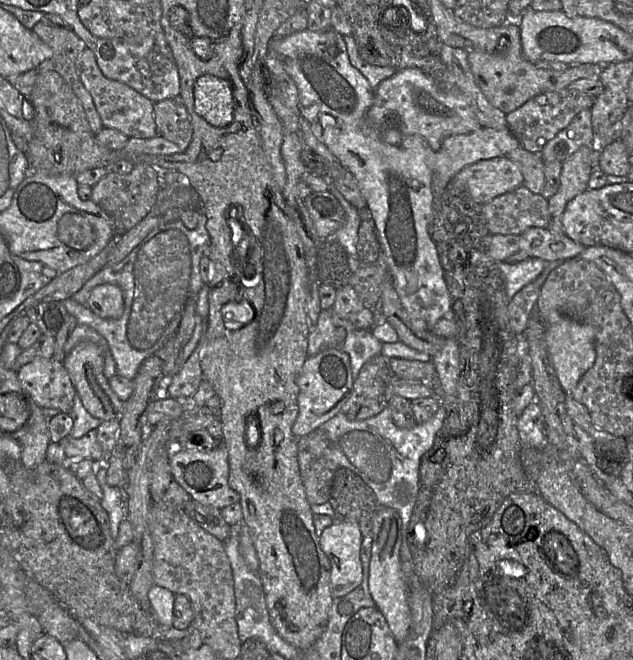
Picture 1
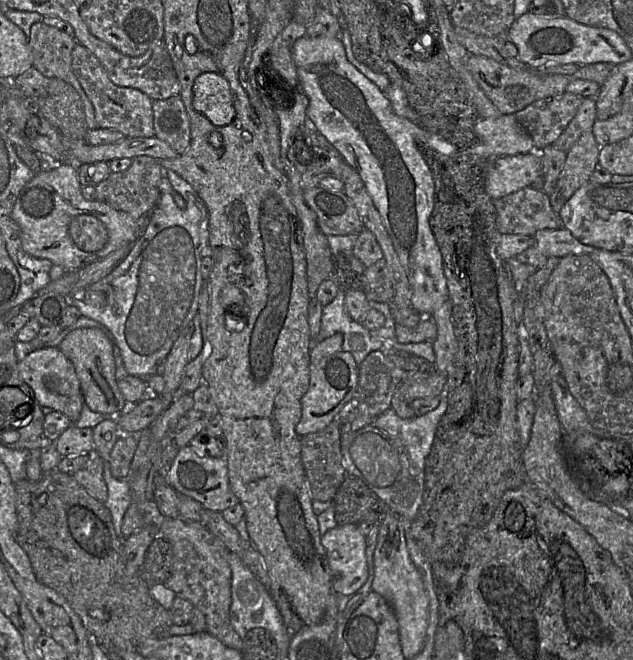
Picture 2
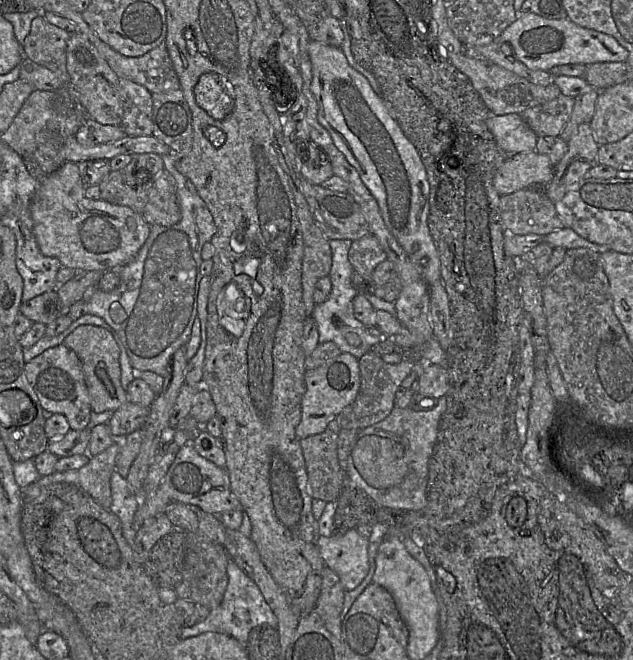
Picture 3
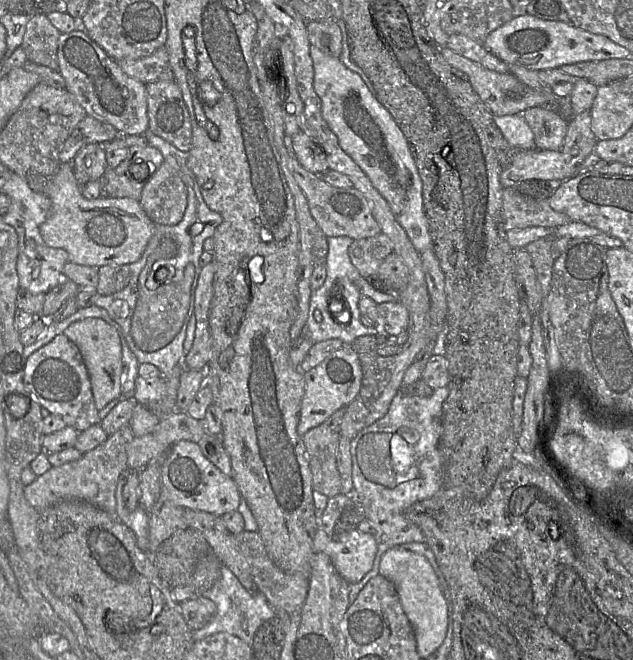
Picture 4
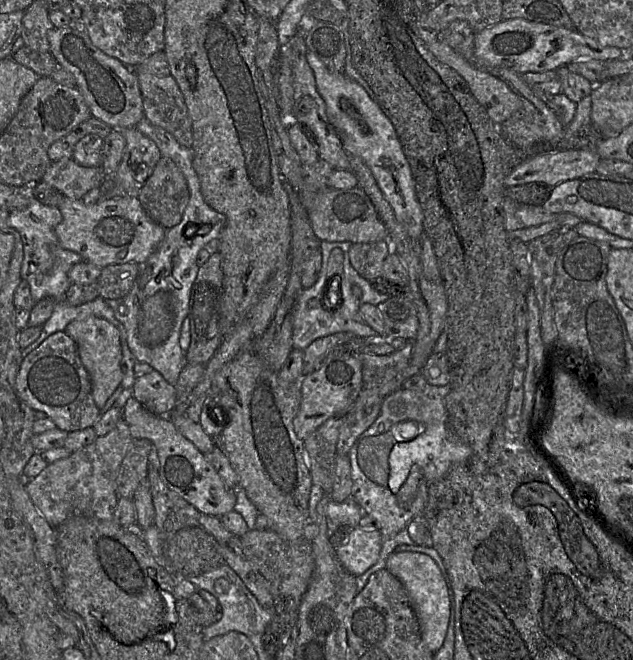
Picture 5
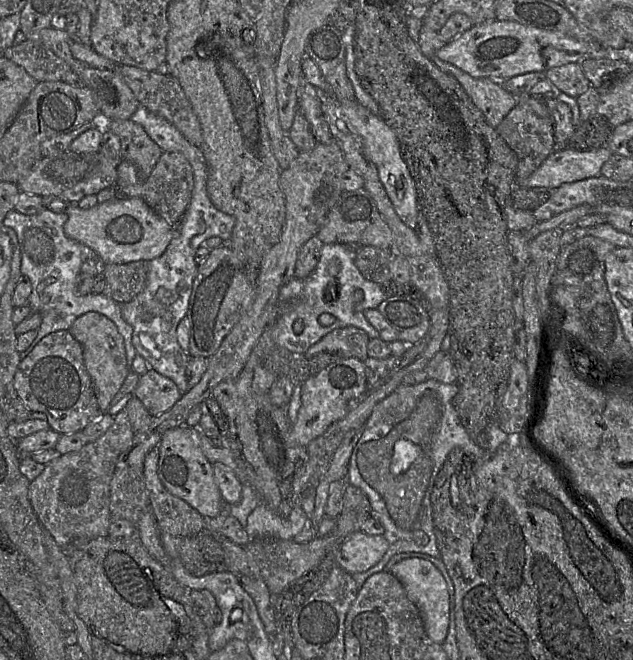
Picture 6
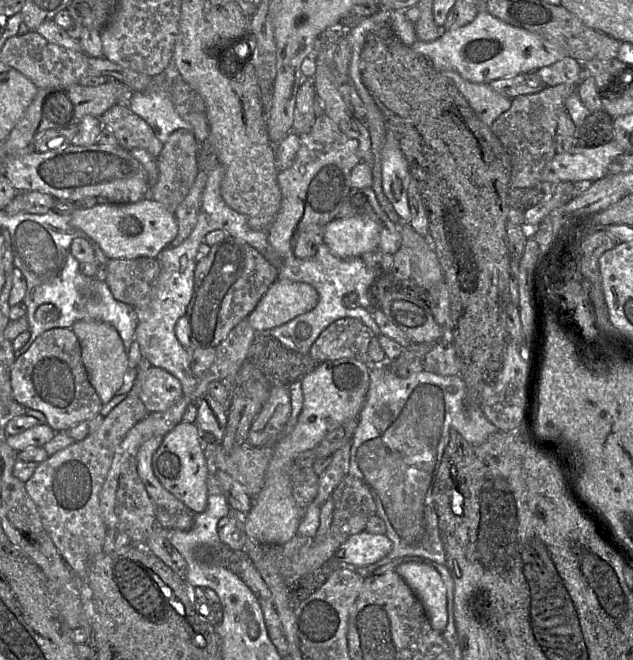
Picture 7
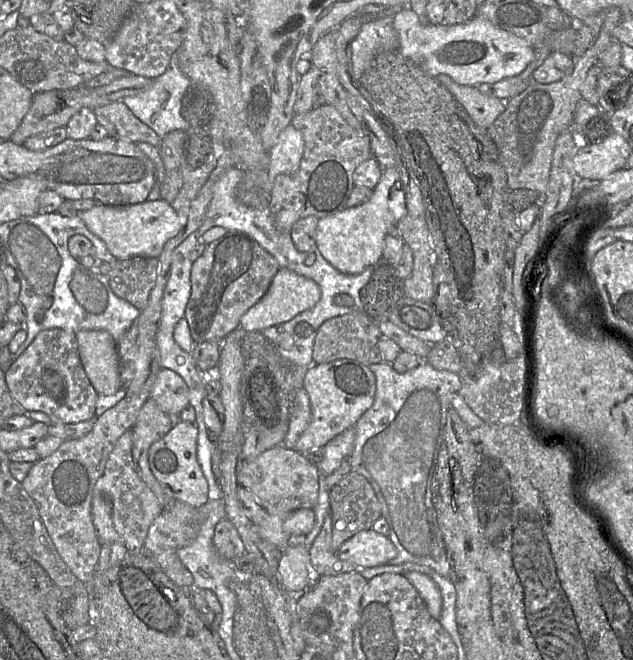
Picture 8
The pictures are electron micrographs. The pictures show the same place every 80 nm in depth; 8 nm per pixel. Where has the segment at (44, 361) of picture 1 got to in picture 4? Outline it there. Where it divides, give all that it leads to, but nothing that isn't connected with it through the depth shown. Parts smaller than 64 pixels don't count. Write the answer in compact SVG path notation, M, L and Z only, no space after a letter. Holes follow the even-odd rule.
M65 334L55 336L26 359L23 383L43 408L61 416L66 425L76 431L82 432L100 423L87 368L79 349Z

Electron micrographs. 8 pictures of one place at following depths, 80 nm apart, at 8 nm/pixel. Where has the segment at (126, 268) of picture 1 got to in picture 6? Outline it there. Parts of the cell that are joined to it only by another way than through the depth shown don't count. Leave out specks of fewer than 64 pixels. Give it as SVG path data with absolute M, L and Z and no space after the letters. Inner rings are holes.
M140 105L130 118L140 124L150 138L165 151L182 153L193 170L194 187L190 203L181 220L175 225L175 235L164 253L148 262L147 280L144 289L131 301L120 303L123 319L132 326L132 344L148 366L171 379L184 393L189 390L186 367L189 354L177 342L176 329L186 316L198 265L195 254L210 237L220 237L228 242L235 225L235 218L218 210L211 202L207 189L208 168L200 147L192 145L181 132L166 119L148 111Z

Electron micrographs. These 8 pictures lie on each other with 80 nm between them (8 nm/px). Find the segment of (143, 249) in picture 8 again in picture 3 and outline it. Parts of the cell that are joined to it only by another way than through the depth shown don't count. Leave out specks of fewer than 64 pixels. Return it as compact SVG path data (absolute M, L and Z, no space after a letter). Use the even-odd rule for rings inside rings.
M64 162L38 182L30 203L38 248L43 255L57 258L62 266L76 271L119 269L136 257L151 225L142 214L127 206L86 198L84 187L73 162Z

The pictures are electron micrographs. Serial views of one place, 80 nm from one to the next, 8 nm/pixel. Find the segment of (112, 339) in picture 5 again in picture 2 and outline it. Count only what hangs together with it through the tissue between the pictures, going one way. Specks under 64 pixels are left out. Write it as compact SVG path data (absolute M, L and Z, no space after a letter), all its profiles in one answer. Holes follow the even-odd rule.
M98 328L76 329L64 338L59 348L74 366L84 403L90 410L114 418L128 408L117 386L113 342L106 333Z

